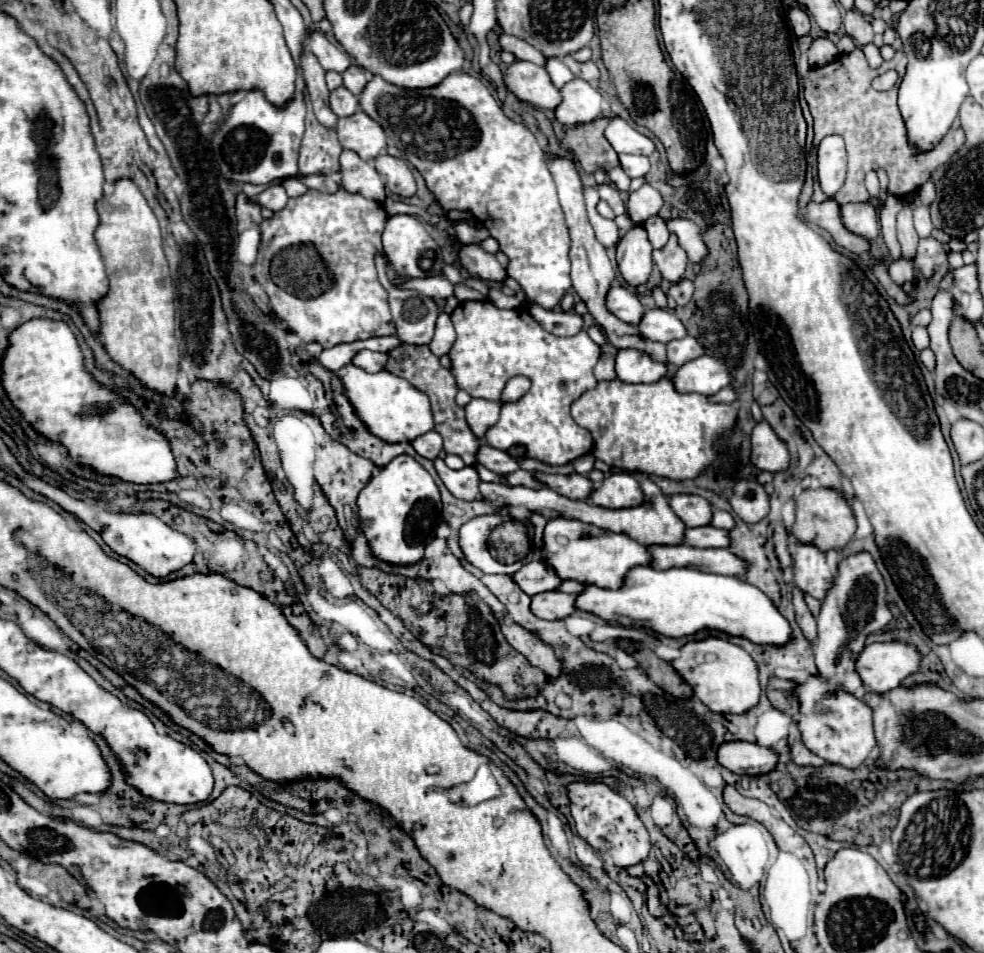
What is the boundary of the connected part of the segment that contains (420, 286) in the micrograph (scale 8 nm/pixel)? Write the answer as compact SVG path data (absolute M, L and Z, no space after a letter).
M439 274L439 276L419 278L419 280L407 280L401 288L411 288L411 290L417 290L431 298L449 298L449 296L453 296L455 284L451 284L445 278L445 274Z

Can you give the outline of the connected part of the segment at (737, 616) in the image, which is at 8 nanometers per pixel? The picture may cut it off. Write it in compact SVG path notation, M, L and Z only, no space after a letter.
M631 568L623 588L605 590L599 586L589 586L579 594L575 606L605 618L607 622L645 628L669 638L693 636L707 628L725 632L729 636L747 638L759 646L785 646L793 640L789 620L757 586L737 576L709 574L693 568Z

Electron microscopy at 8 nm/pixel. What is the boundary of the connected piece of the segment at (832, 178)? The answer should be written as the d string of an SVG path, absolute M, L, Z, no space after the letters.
M827 136L821 140L817 150L817 168L825 194L835 194L841 190L847 174L847 152L841 136Z

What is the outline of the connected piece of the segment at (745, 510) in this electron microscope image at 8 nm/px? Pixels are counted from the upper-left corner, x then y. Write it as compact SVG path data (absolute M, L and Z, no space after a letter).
M739 480L733 488L729 504L733 506L735 514L747 524L755 524L769 514L769 496L759 482Z

